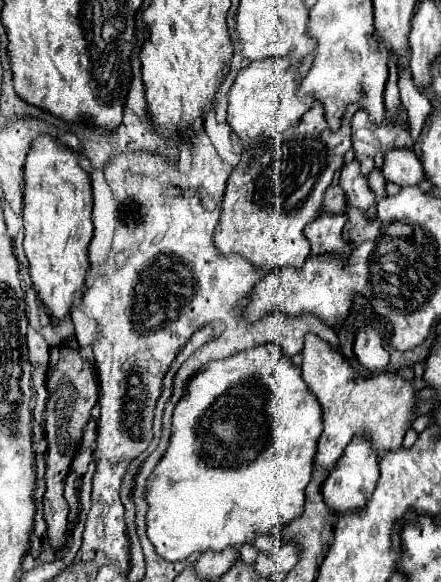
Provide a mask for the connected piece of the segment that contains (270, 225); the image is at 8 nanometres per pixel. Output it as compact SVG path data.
M316 104L312 106L302 118L300 124L272 136L266 146L262 156L258 160L248 160L250 152L242 152L240 164L232 170L228 184L226 184L226 194L222 202L222 214L218 228L214 230L214 246L220 250L220 254L238 254L256 268L264 270L282 270L282 268L300 268L306 258L310 256L310 244L304 238L304 228L320 216L320 202L326 192L326 188L332 182L332 176L336 170L342 166L342 156L344 152L352 146L350 142L350 114L354 108L348 110L346 120L342 122L342 128L338 132L330 132L326 128L326 120L322 114L322 106Z

